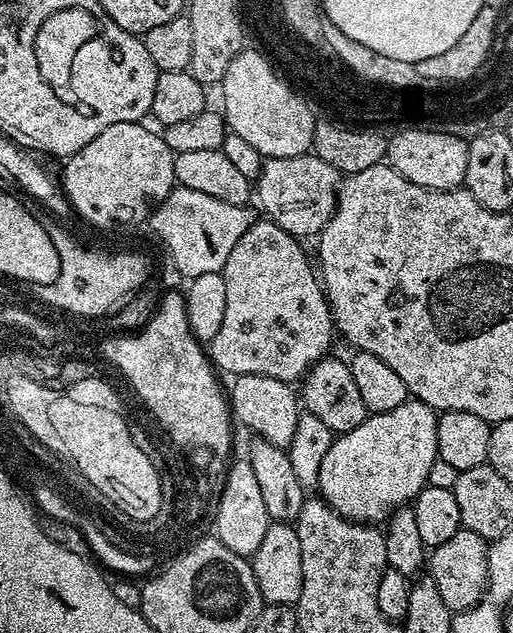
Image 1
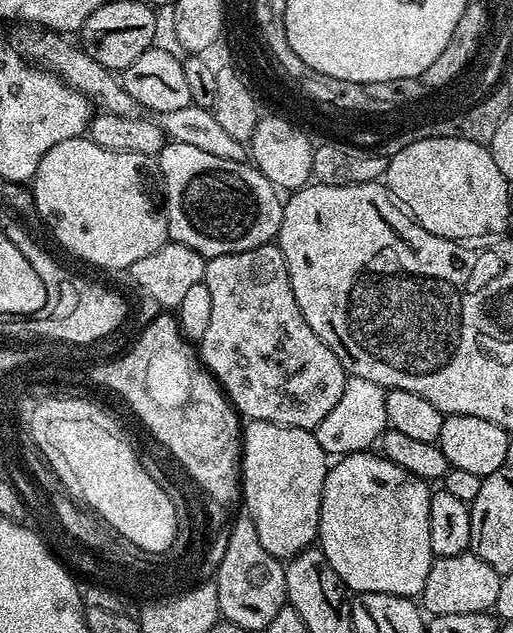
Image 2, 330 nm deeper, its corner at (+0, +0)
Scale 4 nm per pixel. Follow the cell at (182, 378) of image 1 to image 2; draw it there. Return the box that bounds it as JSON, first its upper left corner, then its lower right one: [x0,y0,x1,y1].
[100,315,242,504]

